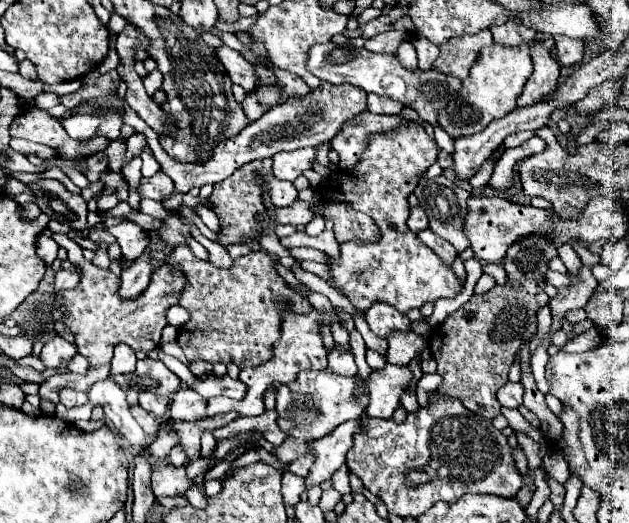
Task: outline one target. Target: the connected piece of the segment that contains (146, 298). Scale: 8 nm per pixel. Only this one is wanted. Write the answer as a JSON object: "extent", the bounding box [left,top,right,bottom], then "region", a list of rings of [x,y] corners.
{"extent":[34,262,184,366],"region":[[[88,262],[82,282],[76,288],[60,290],[52,294],[52,302],[36,304],[34,312],[44,314],[44,310],[50,308],[52,324],[62,320],[64,326],[74,334],[78,352],[88,360],[90,366],[100,366],[110,362],[112,350],[120,342],[126,342],[136,352],[154,350],[160,342],[162,328],[168,324],[166,308],[178,304],[178,292],[182,286],[184,286],[184,276],[178,268],[160,266],[154,272],[148,288],[136,300],[122,300],[116,296],[118,276],[112,274],[110,270],[100,270],[92,262]]]}

